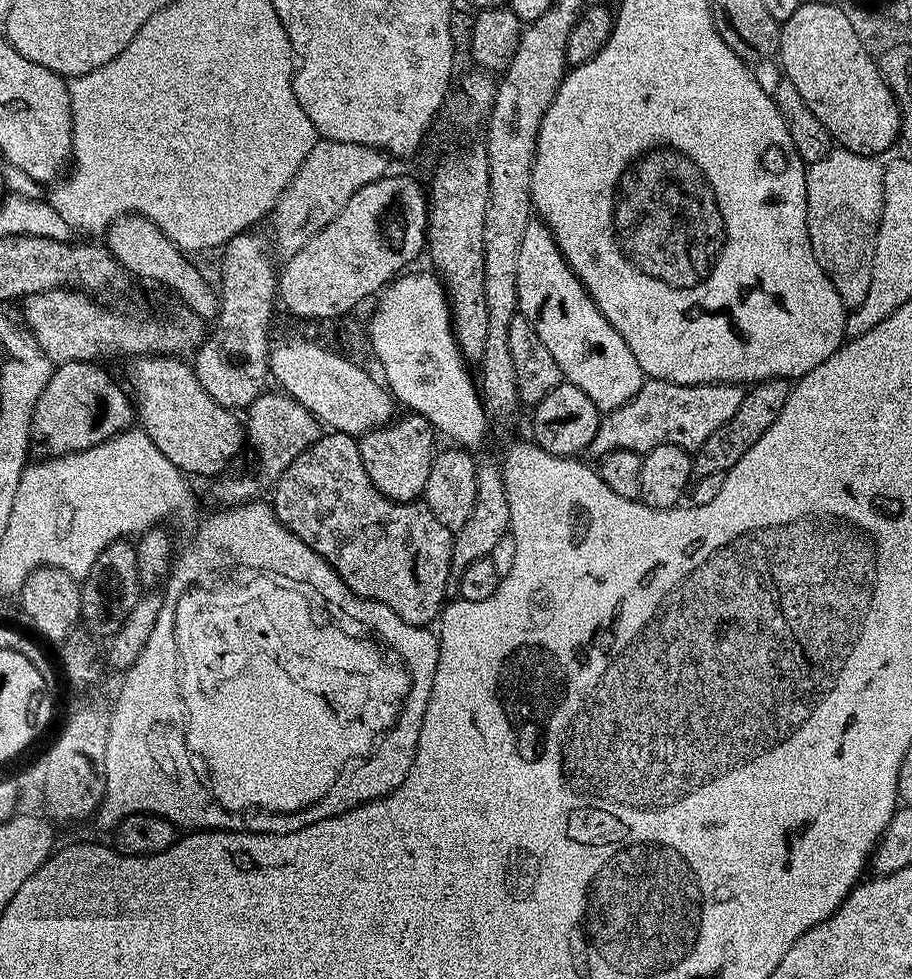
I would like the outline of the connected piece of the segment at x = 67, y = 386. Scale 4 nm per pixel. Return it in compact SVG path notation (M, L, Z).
M86 360L68 361L53 371L50 382L46 382L42 395L38 398L38 406L34 406L34 418L30 422L31 451L35 455L37 452L37 457L69 456L72 452L81 452L112 440L133 427L134 405L129 393L122 387L121 381L119 384L106 369L99 368L98 365L100 364Z

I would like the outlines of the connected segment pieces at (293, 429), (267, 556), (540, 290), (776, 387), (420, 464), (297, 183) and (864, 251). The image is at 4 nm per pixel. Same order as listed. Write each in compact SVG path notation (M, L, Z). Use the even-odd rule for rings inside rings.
M265 390L264 393L254 401L248 409L248 424L246 420L246 444L250 449L256 448L256 460L260 468L271 478L279 477L280 473L302 454L310 445L322 435L322 425L313 416L306 406L299 404L294 397L283 391Z
M256 503L237 504L231 510L220 510L217 516L210 517L201 526L200 533L196 536L196 549L192 552L192 560L188 556L182 557L181 560L179 557L175 561L172 571L168 573L168 579L162 588L165 612L158 614L158 622L154 626L154 630L150 630L150 642L146 642L142 654L138 654L138 662L134 662L131 668L123 673L124 685L121 686L120 693L116 696L114 715L108 721L106 776L112 776L112 789L104 793L103 807L108 808L108 812L112 816L119 817L120 808L124 808L125 813L154 812L157 816L170 817L173 824L177 826L185 824L188 827L185 829L188 830L286 834L297 832L298 829L328 817L337 816L339 813L348 812L359 804L380 799L398 786L402 786L402 782L410 774L410 766L414 762L414 756L418 750L418 736L422 734L425 698L430 694L434 682L434 670L438 666L440 641L437 633L428 626L419 628L413 624L404 624L402 618L398 618L398 614L394 614L394 610L390 610L376 600L354 598L350 586L346 586L346 582L342 582L339 574L319 554L310 550L310 546L306 546L306 542L302 542L302 538L298 538L298 534L286 530L286 526L282 526L282 522L278 522L276 511L273 510L271 503ZM234 563L272 567L277 572L283 572L284 577L292 584L308 580L309 584L314 584L328 599L335 601L335 604L339 604L342 608L350 610L352 616L357 616L363 622L372 622L382 626L387 640L392 641L394 650L399 649L400 653L407 656L412 670L412 685L394 726L366 757L363 766L360 767L358 777L353 777L351 782L332 788L331 791L320 796L316 802L308 805L304 812L300 812L300 816L284 816L281 812L263 810L231 812L223 808L211 791L200 792L200 787L205 784L201 777L196 777L192 772L184 772L188 768L189 757L186 755L185 745L181 743L182 737L175 730L169 731L168 740L172 744L156 744L149 750L148 756L140 756L136 760L136 772L140 775L137 777L153 776L153 781L156 782L144 782L144 792L120 792L120 787L126 782L124 748L116 740L120 740L124 736L124 720L129 720L132 724L137 723L138 731L148 732L152 728L151 722L140 719L147 712L164 712L167 708L169 711L174 696L175 647L172 644L174 629L170 624L167 610L174 606L177 598L182 598L182 594L199 581L196 580L199 576L204 576L207 572L223 573L224 567ZM176 788L184 788L184 792L180 792L180 796L176 796ZM175 808L189 808L189 812L173 814L172 811Z
M543 222L528 223L526 234L522 234L522 246L518 254L518 302L520 303L519 315L527 318L534 326L534 330L538 330L538 338L542 338L546 350L554 354L554 362L558 362L565 381L585 392L596 403L601 413L614 411L618 406L630 402L634 394L638 394L646 377L638 366L630 346L622 338L622 334L618 334L618 330L610 326L602 310L598 310L591 294L584 289L584 283L576 277L576 272L560 253L556 237Z
M761 380L760 383L751 385L742 398L742 406L738 406L738 414L730 418L730 422L718 426L702 446L695 449L692 456L692 474L696 480L706 478L706 474L727 474L737 462L770 430L770 426L782 414L786 402L792 393L792 384L787 380Z
M404 414L401 420L396 418L380 428L365 432L358 443L362 466L366 466L370 482L374 482L376 489L391 500L419 501L424 495L426 478L430 475L430 466L438 451L435 438L430 421L425 416L415 414Z
M317 139L284 193L276 199L276 206L270 213L270 236L275 251L279 255L281 252L284 258L298 254L298 250L302 250L302 246L306 246L306 242L310 242L318 230L325 228L342 210L342 206L346 206L346 202L350 202L350 198L362 190L362 186L370 186L370 182L389 175L388 163L389 157L378 148L354 142Z
M836 146L827 152L821 160L807 165L806 194L808 195L808 237L818 258L818 266L834 282L838 298L842 298L845 308L854 310L862 306L867 292L870 291L870 278L874 274L874 250L876 235L880 229L880 219L884 209L884 170L885 165L874 156L863 156L845 148Z

